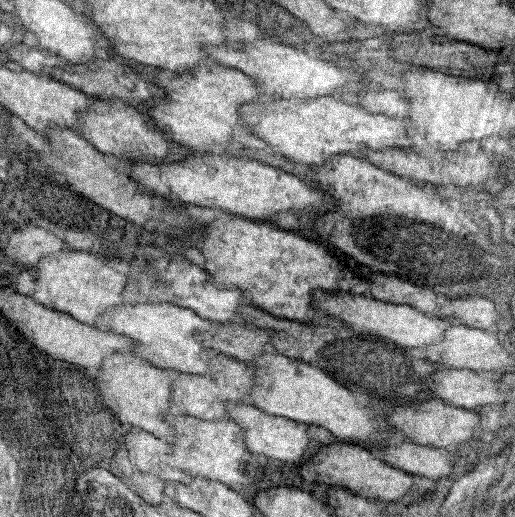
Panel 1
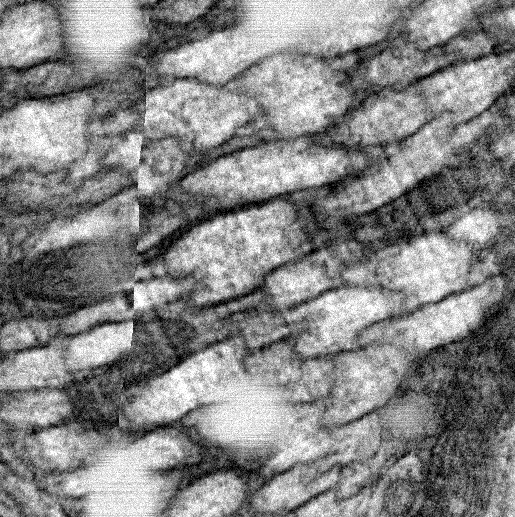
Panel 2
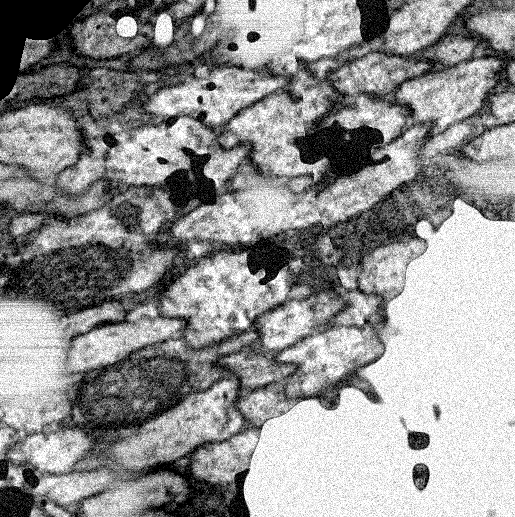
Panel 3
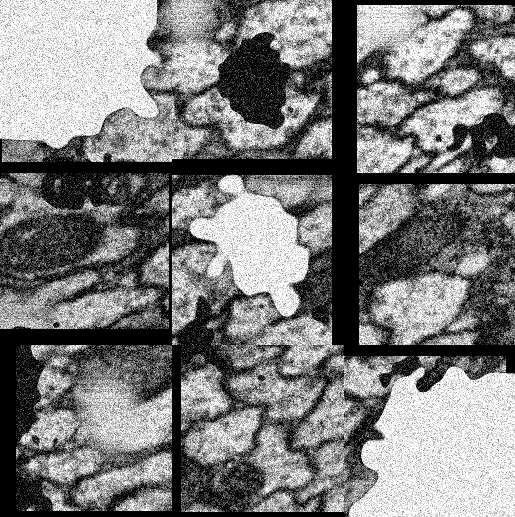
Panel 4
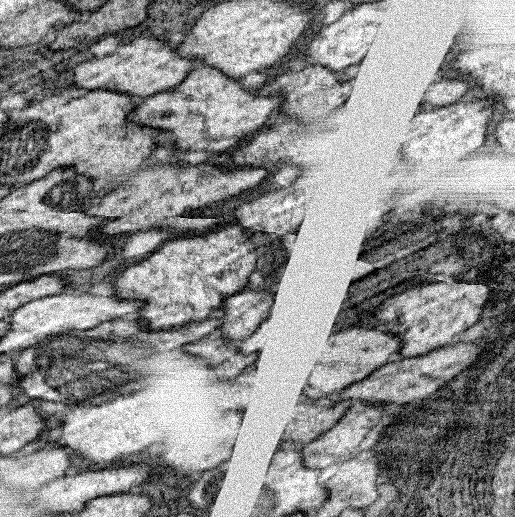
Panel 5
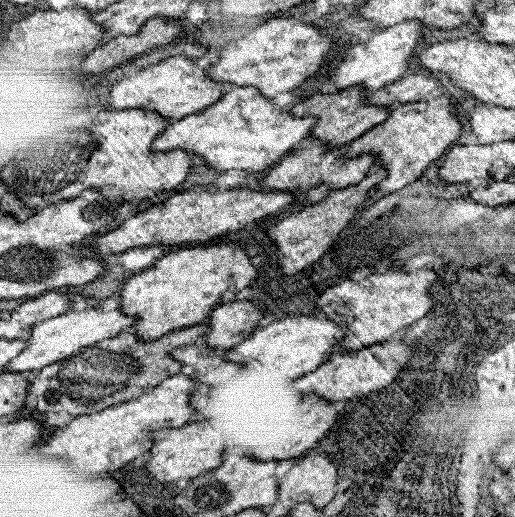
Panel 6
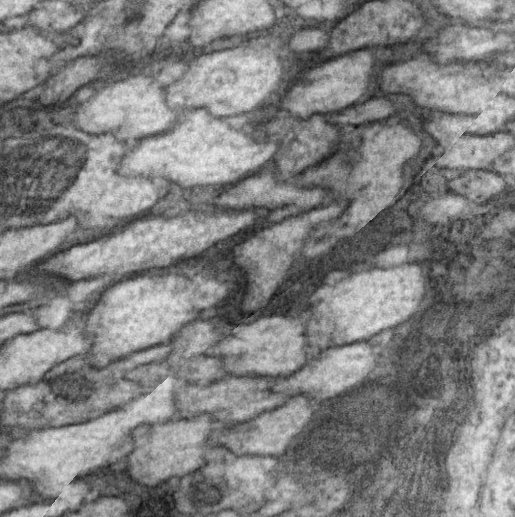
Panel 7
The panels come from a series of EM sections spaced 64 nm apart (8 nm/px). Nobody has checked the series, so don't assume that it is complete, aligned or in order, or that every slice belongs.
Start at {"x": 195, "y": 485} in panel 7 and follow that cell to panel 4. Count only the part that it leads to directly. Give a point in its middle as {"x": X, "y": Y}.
{"x": 275, "y": 465}

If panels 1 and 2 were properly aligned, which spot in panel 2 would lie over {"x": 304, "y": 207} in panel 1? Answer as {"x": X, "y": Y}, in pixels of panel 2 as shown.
{"x": 212, "y": 188}

